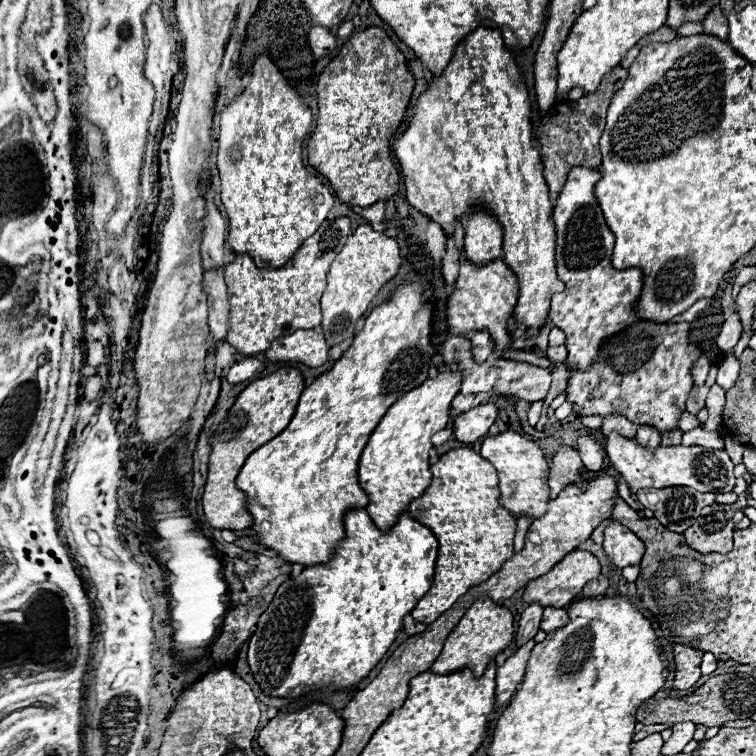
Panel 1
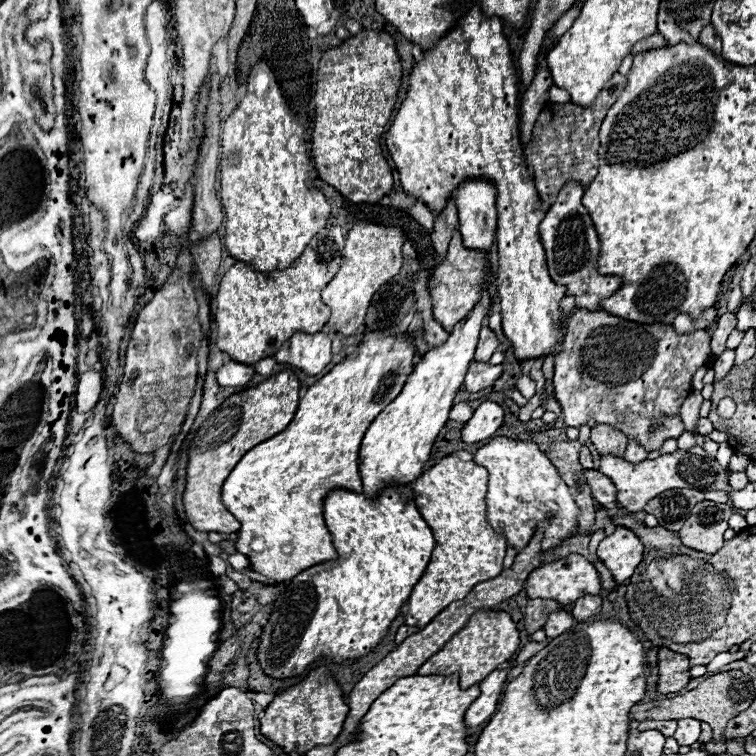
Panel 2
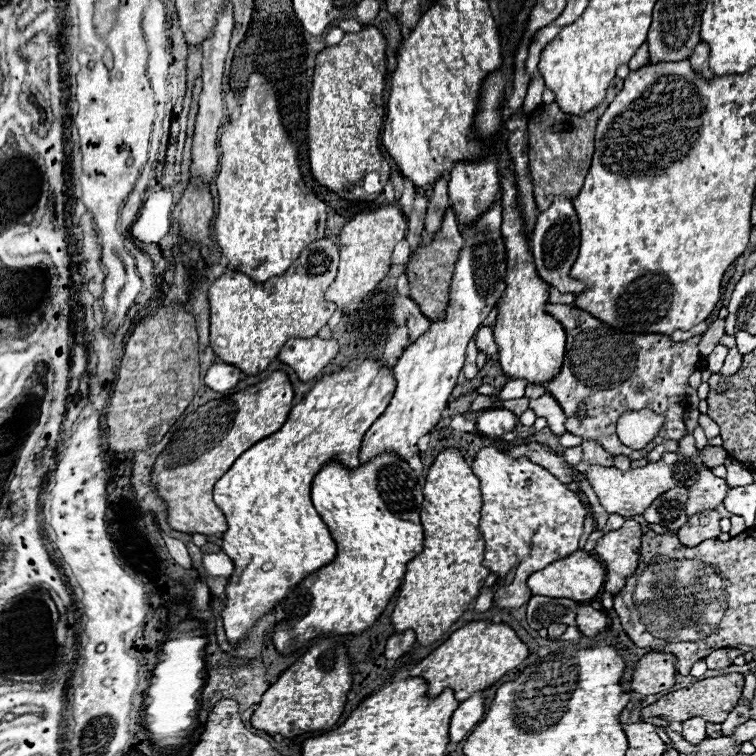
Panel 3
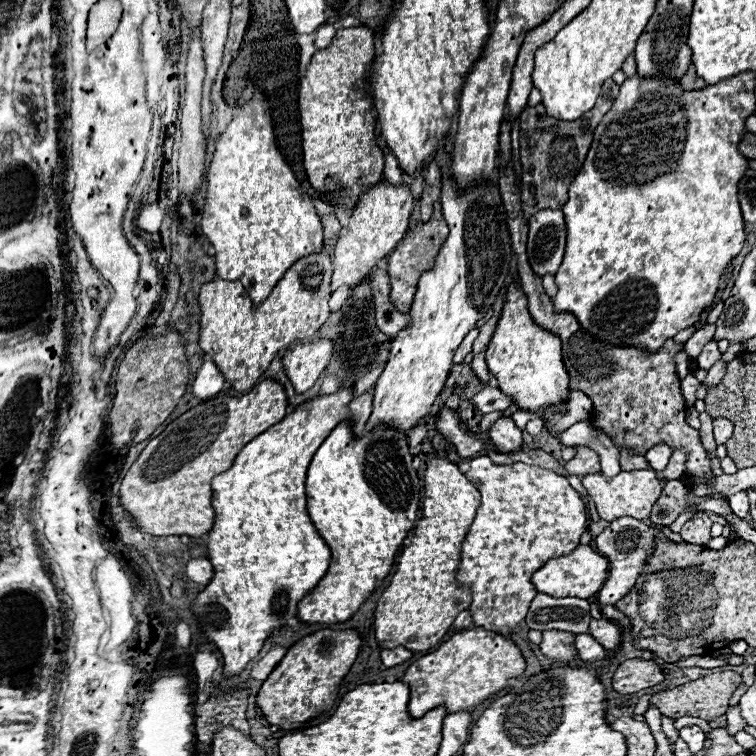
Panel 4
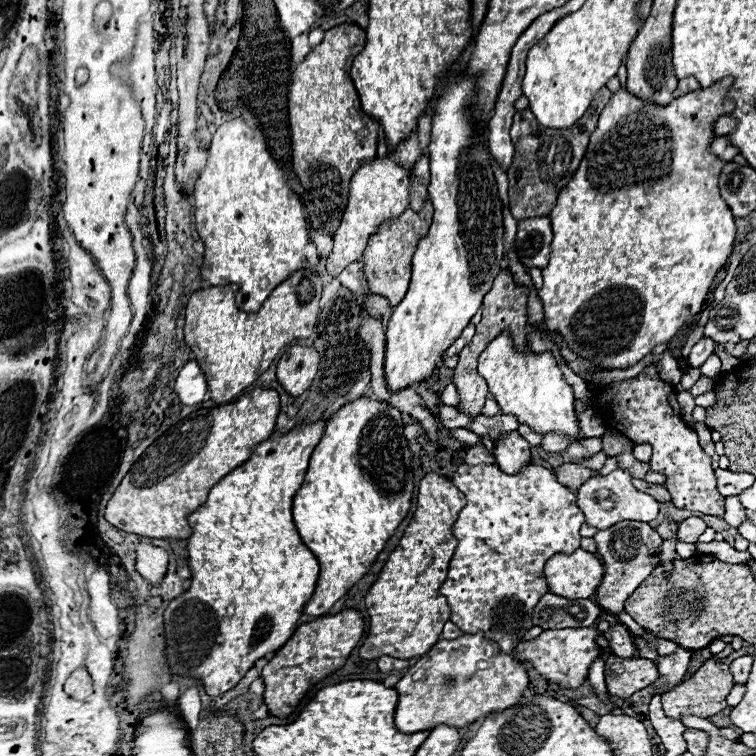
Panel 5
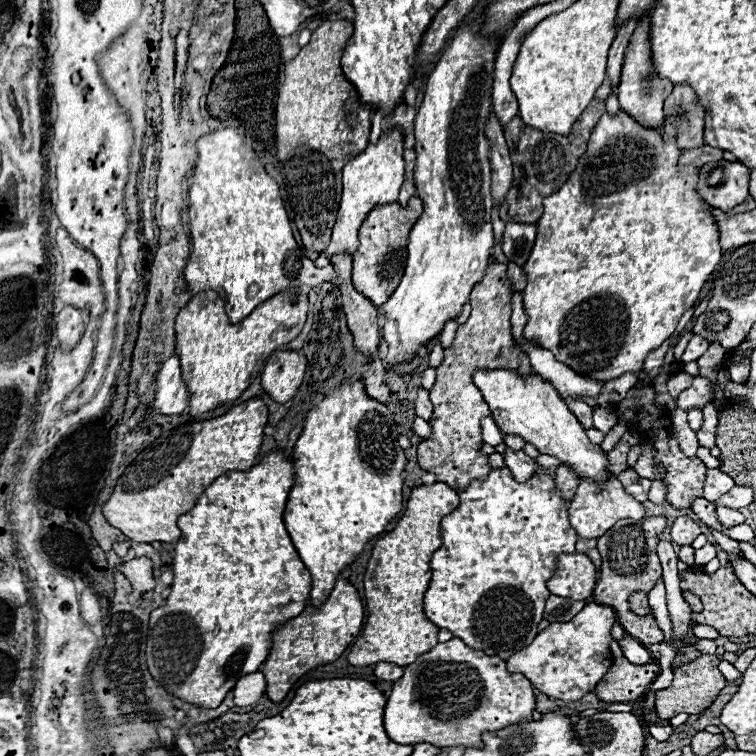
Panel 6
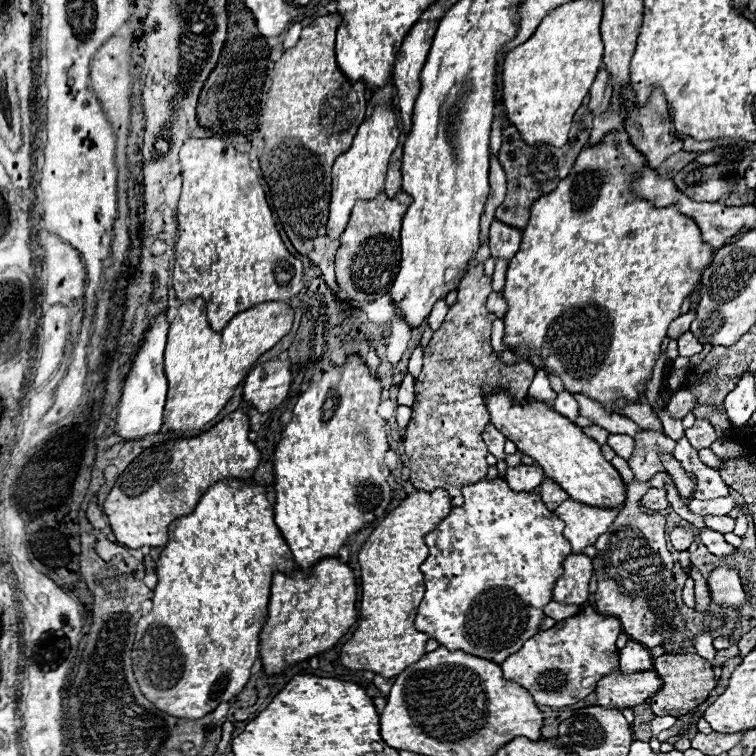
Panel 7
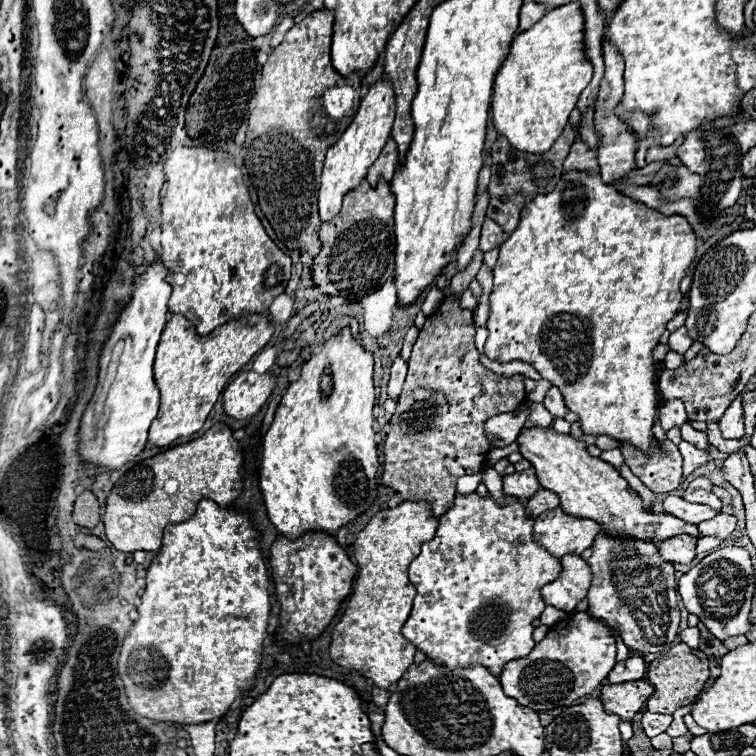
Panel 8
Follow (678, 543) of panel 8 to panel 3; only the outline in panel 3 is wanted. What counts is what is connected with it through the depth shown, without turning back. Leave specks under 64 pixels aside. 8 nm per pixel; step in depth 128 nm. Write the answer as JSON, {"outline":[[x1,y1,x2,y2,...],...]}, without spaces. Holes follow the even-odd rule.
{"outline":[[704,510,696,516,692,516,680,530,678,530,678,538,684,546,698,546,704,540,710,538,718,538,720,536,720,528,718,528,718,520,720,514,716,510]]}

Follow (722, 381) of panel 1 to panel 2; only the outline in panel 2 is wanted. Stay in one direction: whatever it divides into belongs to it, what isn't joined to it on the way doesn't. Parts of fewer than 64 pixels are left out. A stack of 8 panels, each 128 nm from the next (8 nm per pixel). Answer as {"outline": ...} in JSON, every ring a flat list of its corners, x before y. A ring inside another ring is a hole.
{"outline":[[726,348,720,356,716,356,716,360,712,364,712,368,716,372,716,380,722,380,726,376,726,372,730,372,734,368,732,360,734,360,734,350,730,350,730,348]]}

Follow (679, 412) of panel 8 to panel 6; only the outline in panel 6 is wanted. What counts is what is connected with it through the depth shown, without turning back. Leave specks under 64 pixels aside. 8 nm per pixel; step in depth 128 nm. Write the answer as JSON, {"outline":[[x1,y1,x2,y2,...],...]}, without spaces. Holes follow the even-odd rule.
{"outline":[[696,376,692,386,680,392,680,396,676,398,676,404,678,408,692,410,692,408,704,408,712,400,714,400,714,384,708,378]]}

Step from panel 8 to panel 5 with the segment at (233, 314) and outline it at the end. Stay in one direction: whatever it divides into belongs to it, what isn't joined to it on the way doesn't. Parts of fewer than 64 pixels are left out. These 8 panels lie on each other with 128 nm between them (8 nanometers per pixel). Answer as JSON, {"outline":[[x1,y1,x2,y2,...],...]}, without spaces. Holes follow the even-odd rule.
{"outline":[[240,118,222,124,210,142,208,162,194,184,194,214,196,230,204,242,204,262,200,276,210,286,230,286,236,292,236,304,242,312,256,312,268,294,290,274,298,270,316,270,318,254,310,242,310,226,304,218,304,208,298,196,290,190,280,168,270,156,262,134,256,138,254,130]]}

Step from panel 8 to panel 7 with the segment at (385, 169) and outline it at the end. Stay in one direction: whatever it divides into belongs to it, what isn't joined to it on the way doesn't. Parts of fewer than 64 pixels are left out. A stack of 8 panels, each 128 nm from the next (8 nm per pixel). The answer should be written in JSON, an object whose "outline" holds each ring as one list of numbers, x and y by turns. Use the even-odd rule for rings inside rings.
{"outline":[[402,138,400,144,396,146,396,150,390,156,390,164,386,170,386,180,384,180,384,194,390,198,392,194,398,194,402,188,402,176,400,176,400,158,402,158]]}

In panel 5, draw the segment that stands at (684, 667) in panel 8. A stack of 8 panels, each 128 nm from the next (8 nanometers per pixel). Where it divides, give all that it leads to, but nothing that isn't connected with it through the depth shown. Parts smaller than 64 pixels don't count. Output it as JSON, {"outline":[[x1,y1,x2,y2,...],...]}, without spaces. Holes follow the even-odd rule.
{"outline":[[708,658,690,680,686,680,680,686,672,688,670,692,662,694,664,714,668,718,682,718,682,716,710,718,726,708,726,696,728,696,732,684,734,684,734,680,728,670,728,664,724,664,722,660,716,660,716,658]]}

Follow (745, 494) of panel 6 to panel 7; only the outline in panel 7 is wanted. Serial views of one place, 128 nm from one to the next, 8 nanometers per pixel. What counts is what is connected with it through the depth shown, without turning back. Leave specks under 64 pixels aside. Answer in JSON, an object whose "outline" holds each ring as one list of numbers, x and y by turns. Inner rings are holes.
{"outline":[[726,496,716,500,688,500,686,506,698,516,724,516,734,508,734,502,736,500,732,496]]}

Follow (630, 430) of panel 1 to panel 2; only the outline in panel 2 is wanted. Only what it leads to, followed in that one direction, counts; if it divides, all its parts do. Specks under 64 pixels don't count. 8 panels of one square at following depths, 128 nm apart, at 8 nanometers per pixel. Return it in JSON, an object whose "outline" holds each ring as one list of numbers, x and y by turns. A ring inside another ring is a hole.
{"outline":[[602,424,602,426,592,428,590,442,596,446,600,456,612,454,616,458,622,458,624,448,628,444,628,438,624,434,620,434,620,432,614,432,614,428,608,428,608,426]]}

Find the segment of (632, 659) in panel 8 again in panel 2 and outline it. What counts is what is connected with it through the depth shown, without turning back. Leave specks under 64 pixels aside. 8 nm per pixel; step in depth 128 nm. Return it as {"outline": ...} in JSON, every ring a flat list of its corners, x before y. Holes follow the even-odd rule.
{"outline":[[588,594,588,596,582,596,580,600,574,602,574,608,572,608,570,614,578,624,582,624,582,622,592,620,594,616,598,616,600,614,600,606,602,606,600,594,596,594,596,596]]}

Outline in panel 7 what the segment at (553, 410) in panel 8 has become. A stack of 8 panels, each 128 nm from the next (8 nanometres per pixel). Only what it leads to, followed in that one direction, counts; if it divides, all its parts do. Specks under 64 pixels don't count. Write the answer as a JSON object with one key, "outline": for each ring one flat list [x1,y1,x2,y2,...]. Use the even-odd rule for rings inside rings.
{"outline":[[560,392,554,400,554,408,558,414,566,418,576,418,578,416,578,404,570,392]]}

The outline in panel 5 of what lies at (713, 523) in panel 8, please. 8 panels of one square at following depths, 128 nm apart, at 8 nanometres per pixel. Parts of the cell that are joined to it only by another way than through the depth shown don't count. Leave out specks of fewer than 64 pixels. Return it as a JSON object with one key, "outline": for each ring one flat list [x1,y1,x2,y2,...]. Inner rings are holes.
{"outline":[[728,496,728,498,724,500,724,508,726,508,726,512,724,512,724,522,726,522,728,526,738,528,738,526,746,520,746,510,742,508,742,504,738,502,736,496]]}

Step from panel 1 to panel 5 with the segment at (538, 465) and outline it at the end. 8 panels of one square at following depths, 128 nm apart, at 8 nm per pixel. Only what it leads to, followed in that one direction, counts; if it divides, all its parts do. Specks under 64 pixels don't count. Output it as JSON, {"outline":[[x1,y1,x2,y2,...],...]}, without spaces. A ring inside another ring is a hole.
{"outline":[[460,464,458,470,454,472,452,476,452,484,456,488,460,488,460,492,464,492,466,496,466,506,460,510,454,526,452,526,452,534,454,538,458,540,456,548,454,548,454,556,450,560,450,568,448,568,448,578,442,582,440,586,440,594,446,596,448,600,448,606,450,606,450,620,460,626,460,630,464,634,476,634,476,632,482,632,486,640,492,640,500,646,502,652,510,654,514,650,516,644,520,644,524,640,524,632,528,632,534,624,532,624,532,612,534,612,534,606,540,602,540,598,548,592,548,586,546,586,546,578,544,578,544,564,550,556,554,554,570,554,574,550,580,548,580,526,584,524,584,514,580,512,578,504,576,504,576,494,570,492,566,486,562,486,556,476,544,468,544,466,534,466,534,464,528,464,524,468,524,474,506,474,498,468,498,464,476,464,476,466,466,466,466,464]]}

